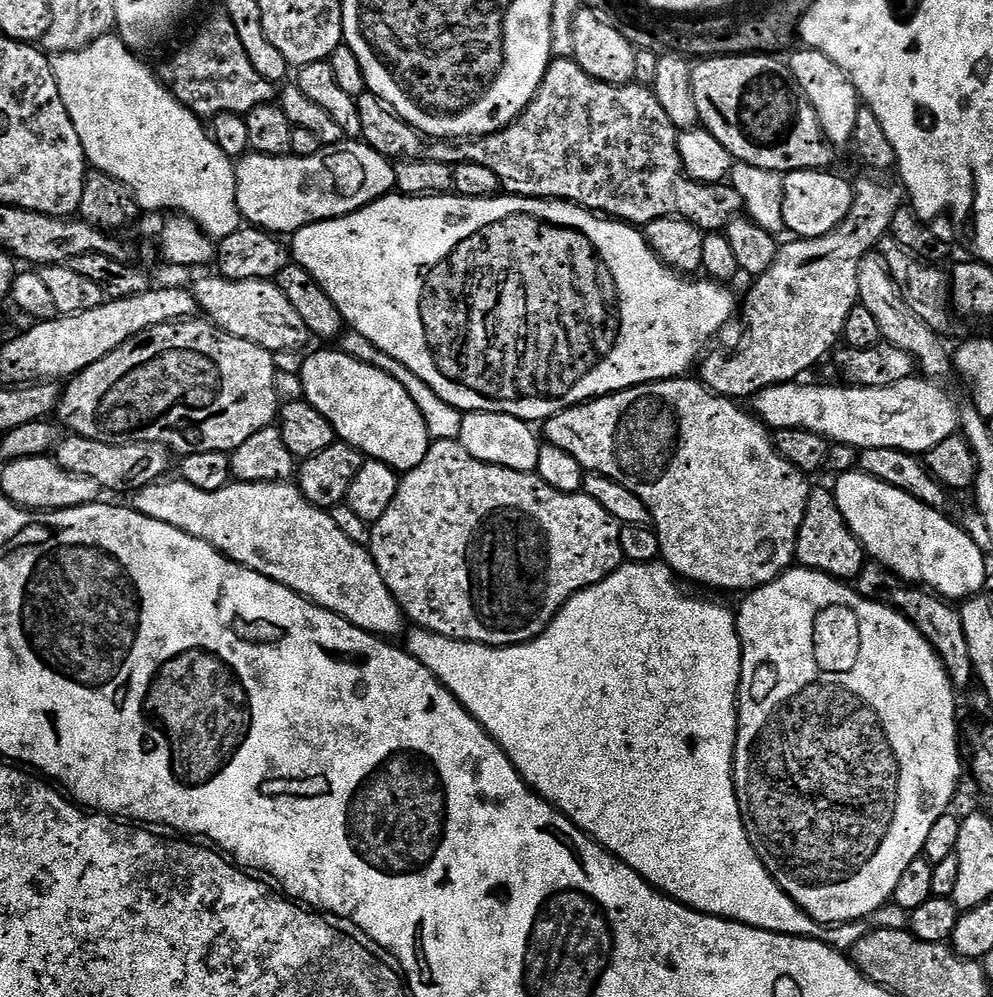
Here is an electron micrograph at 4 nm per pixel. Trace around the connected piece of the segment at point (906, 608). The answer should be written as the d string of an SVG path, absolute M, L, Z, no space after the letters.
M875 562L865 563L854 581L854 587L860 596L879 598L886 602L889 608L895 608L920 631L922 638L926 638L926 642L934 646L938 658L942 658L953 688L963 690L974 684L970 649L966 643L966 630L962 630L962 618L959 611L949 601L937 596L931 590L921 590L919 587L910 586L907 580L900 579L889 568L884 568Z

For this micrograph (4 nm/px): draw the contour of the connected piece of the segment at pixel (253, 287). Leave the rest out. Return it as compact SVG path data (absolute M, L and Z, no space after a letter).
M211 274L200 280L194 287L196 303L203 315L224 332L234 334L234 338L246 338L267 352L297 351L310 340L306 322L298 315L294 306L286 299L286 294L278 290L271 280L225 280L219 274Z

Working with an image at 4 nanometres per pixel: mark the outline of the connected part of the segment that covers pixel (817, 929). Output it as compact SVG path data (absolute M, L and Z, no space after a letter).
M663 562L651 564L620 565L602 582L582 590L562 606L562 610L548 623L548 628L541 636L529 640L527 644L509 644L493 646L475 644L469 640L451 640L428 632L419 626L407 633L406 650L415 660L422 662L440 679L458 698L463 708L496 739L498 746L510 758L521 778L527 782L533 792L543 800L560 809L564 817L572 824L577 824L591 840L601 844L611 856L616 856L623 864L630 866L647 884L658 889L672 900L677 900L695 912L704 912L707 916L720 916L723 920L737 920L740 924L749 924L758 930L777 932L787 936L801 936L807 940L817 940L837 950L850 950L866 933L863 923L817 924L778 886L778 882L766 870L758 858L754 846L748 837L744 819L740 813L740 803L736 793L736 735L740 725L740 671L742 654L740 653L740 635L736 629L733 609L723 608L720 604L707 604L704 600L695 600L684 596L679 588L677 577L671 568Z

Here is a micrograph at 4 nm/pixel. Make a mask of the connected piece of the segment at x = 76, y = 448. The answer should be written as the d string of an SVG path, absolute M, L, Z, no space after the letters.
M68 434L57 442L54 458L58 466L62 466L62 470L70 470L70 474L82 474L82 478L94 478L94 482L98 482L102 490L108 491L109 488L112 492L128 494L135 489L163 481L169 475L168 467L174 456L166 445L159 442L111 444Z

